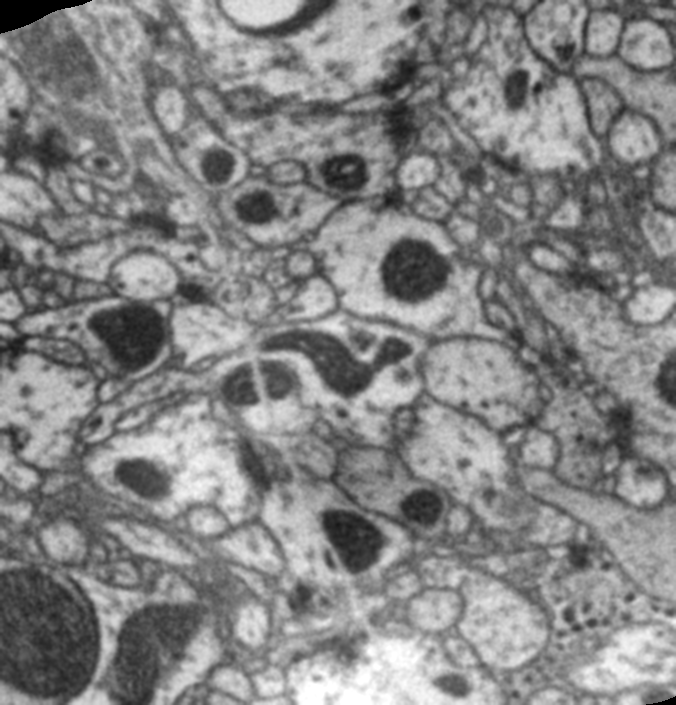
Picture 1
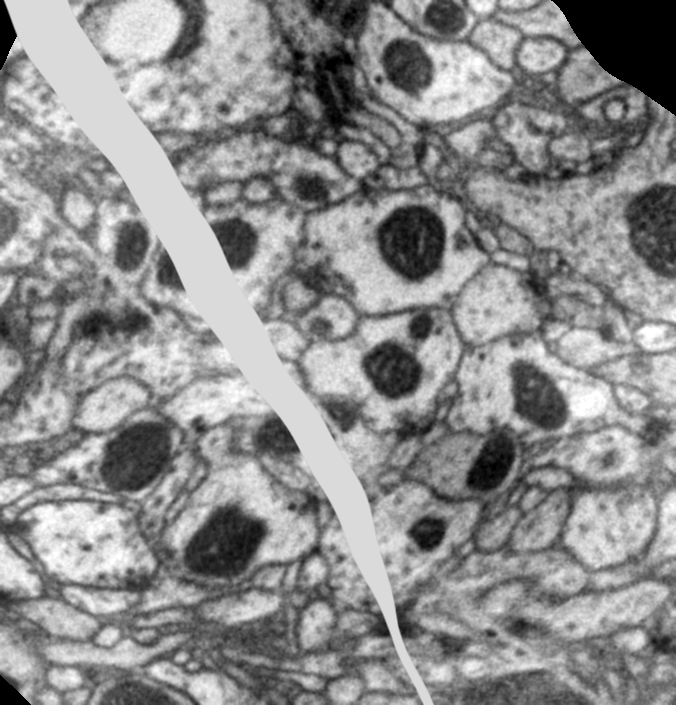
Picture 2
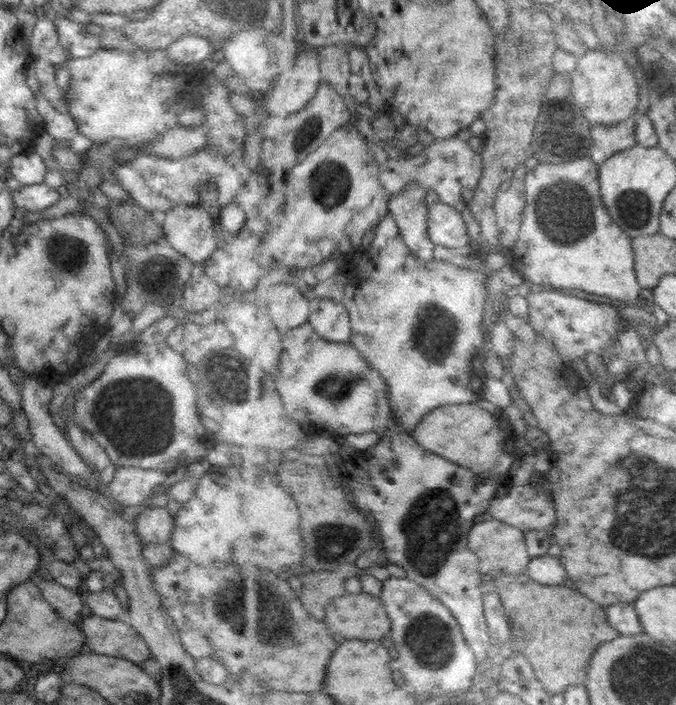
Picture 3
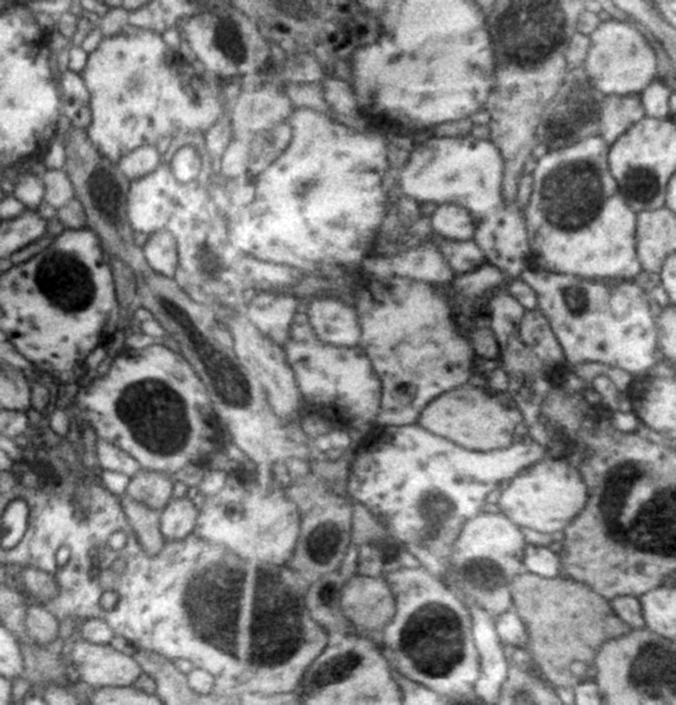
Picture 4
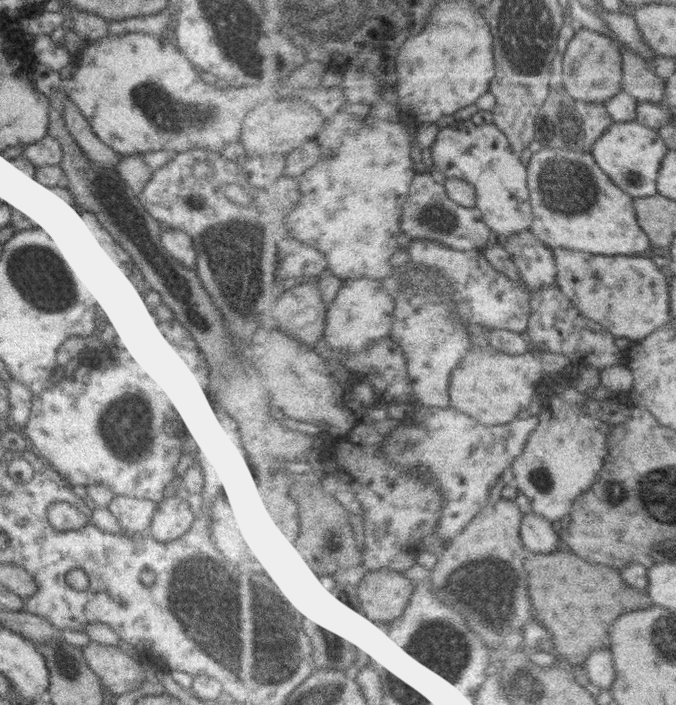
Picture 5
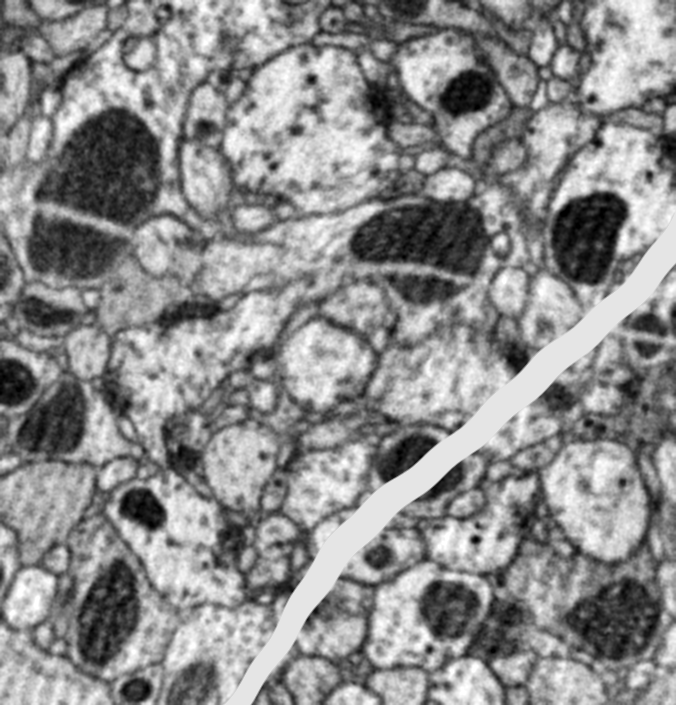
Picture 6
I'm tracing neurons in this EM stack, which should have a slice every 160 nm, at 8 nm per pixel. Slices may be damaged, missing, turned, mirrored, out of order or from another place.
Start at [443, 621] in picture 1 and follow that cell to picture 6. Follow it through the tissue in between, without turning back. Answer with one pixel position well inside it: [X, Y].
[87, 350]

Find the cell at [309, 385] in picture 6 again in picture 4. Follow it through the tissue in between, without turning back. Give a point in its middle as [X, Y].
[336, 322]

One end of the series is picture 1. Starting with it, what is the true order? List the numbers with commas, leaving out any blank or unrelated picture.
1, 2, 3, 4, 5, 6

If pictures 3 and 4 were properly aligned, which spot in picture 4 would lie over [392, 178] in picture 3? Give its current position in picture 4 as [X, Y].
[394, 183]

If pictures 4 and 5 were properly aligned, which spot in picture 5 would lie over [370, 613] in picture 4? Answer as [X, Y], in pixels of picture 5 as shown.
[374, 616]

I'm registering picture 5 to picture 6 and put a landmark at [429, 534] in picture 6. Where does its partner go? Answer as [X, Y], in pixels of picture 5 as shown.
[494, 215]

